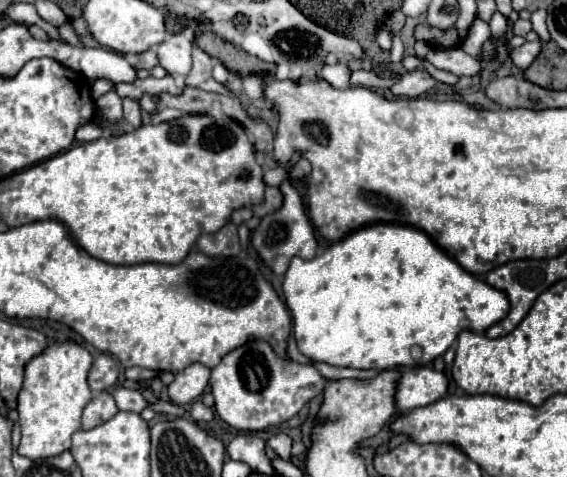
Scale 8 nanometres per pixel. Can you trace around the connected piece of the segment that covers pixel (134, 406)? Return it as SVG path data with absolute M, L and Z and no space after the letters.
M116 387L112 391L114 395L114 401L118 405L120 411L134 411L134 413L140 413L148 403L142 395L142 391L138 389L126 389L126 387Z

